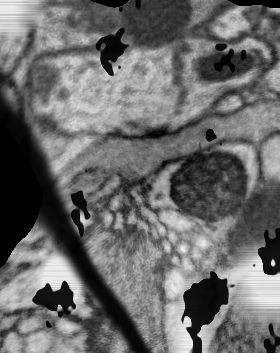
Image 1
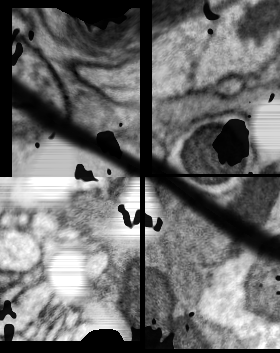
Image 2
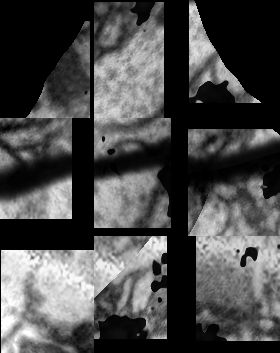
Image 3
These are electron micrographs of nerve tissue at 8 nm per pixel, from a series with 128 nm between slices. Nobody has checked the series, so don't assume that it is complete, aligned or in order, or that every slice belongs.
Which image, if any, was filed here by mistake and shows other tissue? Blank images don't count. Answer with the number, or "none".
none

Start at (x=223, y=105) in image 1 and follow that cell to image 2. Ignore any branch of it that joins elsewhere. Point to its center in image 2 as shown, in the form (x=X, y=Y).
(x=231, y=87)

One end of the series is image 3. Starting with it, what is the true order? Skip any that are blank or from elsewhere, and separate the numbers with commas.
3, 2, 1

